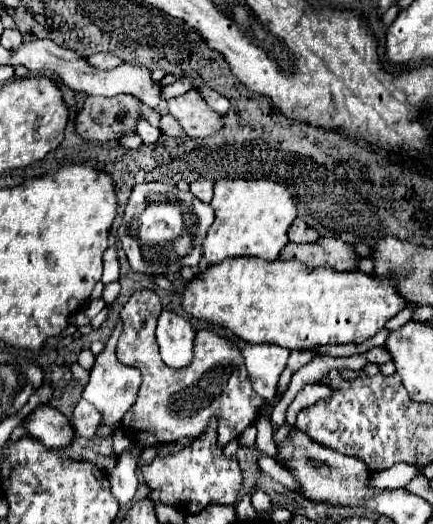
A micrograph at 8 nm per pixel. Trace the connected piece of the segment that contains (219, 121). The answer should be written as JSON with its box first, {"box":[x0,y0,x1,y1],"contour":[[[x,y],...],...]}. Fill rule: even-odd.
{"box":[167,90,223,138],"contour":[[[197,90],[167,100],[169,114],[179,120],[185,134],[191,138],[205,138],[223,128],[223,116],[213,112]]]}

